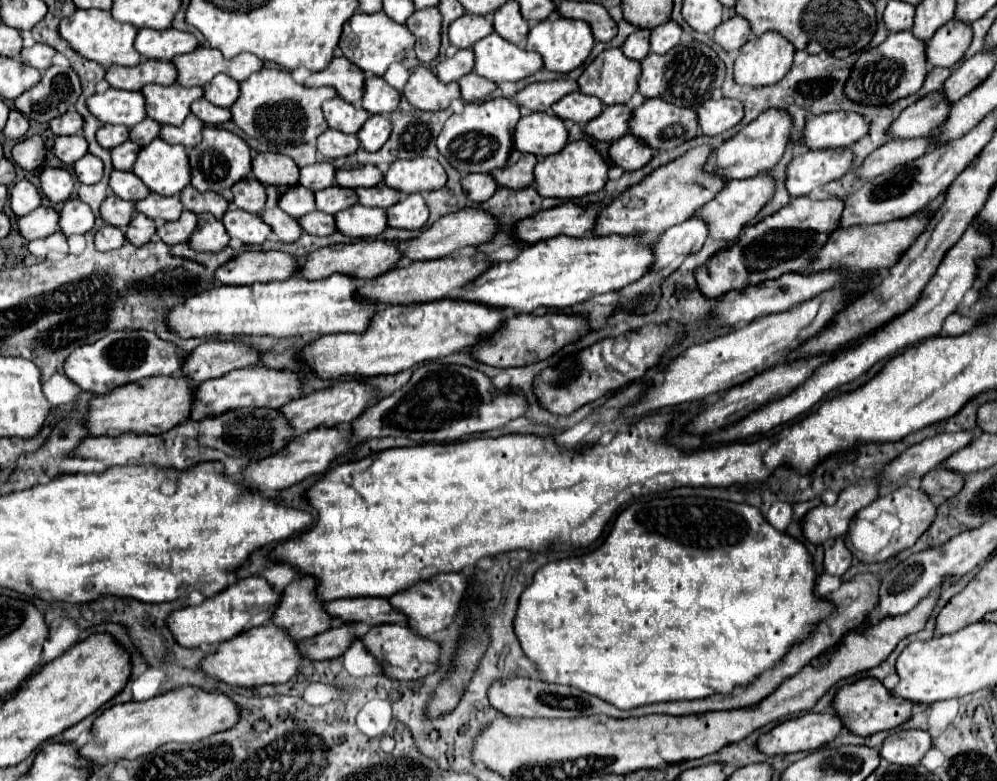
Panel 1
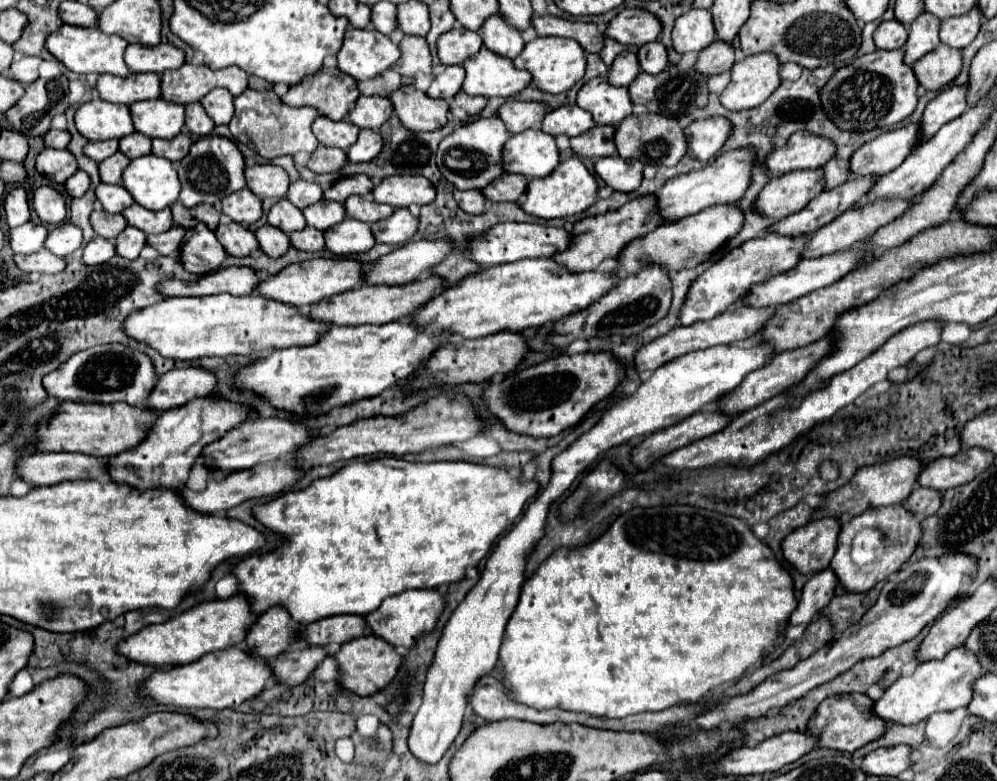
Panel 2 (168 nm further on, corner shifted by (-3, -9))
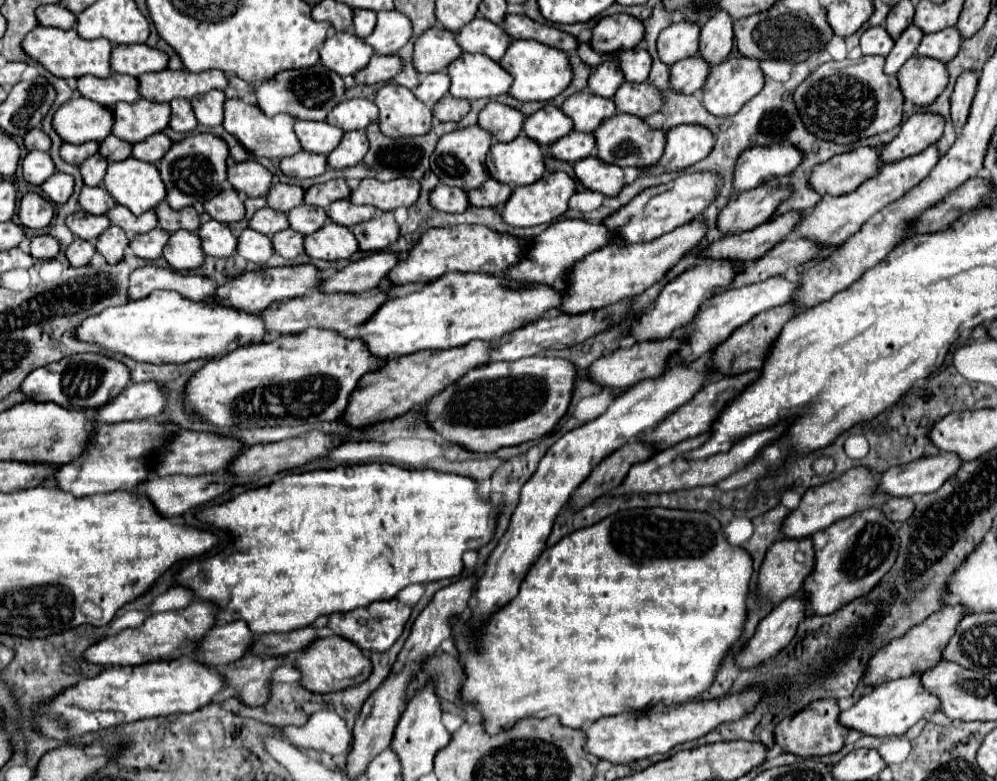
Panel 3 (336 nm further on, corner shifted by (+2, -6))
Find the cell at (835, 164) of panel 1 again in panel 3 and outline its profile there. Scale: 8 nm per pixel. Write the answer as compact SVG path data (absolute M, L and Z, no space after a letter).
M770 180L764 186L742 192L734 200L730 200L728 206L724 206L718 214L716 226L724 236L742 230L754 230L756 226L768 222L778 204L788 196L790 190L784 182Z

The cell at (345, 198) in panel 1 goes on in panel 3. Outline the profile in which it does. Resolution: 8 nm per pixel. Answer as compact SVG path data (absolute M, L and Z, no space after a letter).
M300 204L300 206L296 206L294 210L288 212L290 228L304 234L304 236L320 230L326 220L328 220L328 216L326 216L326 212L322 208L308 206L308 204Z

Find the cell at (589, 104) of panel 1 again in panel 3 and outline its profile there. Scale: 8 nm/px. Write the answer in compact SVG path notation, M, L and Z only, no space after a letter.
M546 104L544 108L540 108L538 112L534 112L526 118L522 130L528 138L536 140L540 146L548 146L548 144L556 142L558 138L566 136L572 130L572 122L570 122L570 118L566 118L562 114L560 108Z

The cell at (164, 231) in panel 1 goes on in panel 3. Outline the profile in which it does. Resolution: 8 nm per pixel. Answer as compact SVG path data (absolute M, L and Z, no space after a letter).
M154 228L146 234L138 234L130 240L130 250L138 256L138 258L144 258L144 260L156 260L162 256L162 250L168 242L168 232L160 230L160 228Z

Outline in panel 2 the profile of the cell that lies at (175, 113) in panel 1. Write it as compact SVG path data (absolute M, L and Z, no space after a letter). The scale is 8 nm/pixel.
M165 99L153 101L139 101L131 107L135 131L145 133L147 137L155 139L173 139L177 133L183 131L185 121L185 107L177 103L169 103Z

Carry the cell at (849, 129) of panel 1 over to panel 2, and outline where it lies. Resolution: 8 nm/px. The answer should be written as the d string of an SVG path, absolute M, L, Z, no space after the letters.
M793 133L785 147L777 147L767 157L771 177L795 171L795 169L817 169L823 167L829 157L837 151L837 145L827 137L813 133Z

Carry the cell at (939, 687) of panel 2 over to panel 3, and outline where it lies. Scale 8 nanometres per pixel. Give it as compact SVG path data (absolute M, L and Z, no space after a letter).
M920 676L890 680L882 686L876 686L870 694L862 696L852 708L846 712L840 712L838 722L854 732L866 734L866 736L902 736L908 728L912 728L926 712L938 710L938 700L928 690L922 688Z

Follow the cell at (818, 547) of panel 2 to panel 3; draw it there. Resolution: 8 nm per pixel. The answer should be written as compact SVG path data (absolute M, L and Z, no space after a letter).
M780 538L780 540L776 540L760 566L760 574L758 574L758 582L756 582L758 598L762 598L766 604L776 606L778 602L786 600L788 596L796 596L802 590L804 578L812 572L812 568L814 568L814 550L812 550L810 538L804 538L804 540Z

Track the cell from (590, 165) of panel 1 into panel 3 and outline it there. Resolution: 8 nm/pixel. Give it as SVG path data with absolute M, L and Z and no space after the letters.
M552 172L534 182L532 186L520 186L512 192L502 210L502 220L510 226L526 228L538 224L550 224L568 210L568 200L576 190L576 182L566 172Z

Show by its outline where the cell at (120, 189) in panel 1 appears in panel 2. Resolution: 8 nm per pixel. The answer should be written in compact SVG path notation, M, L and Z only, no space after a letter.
M101 183L97 187L97 199L101 201L103 209L109 211L109 213L123 213L125 207L135 203L131 193L125 187L121 187L121 185L105 185L105 183Z

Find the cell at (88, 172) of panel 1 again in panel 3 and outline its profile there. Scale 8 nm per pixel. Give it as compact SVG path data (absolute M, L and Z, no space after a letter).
M56 172L56 174L52 174L52 178L48 178L40 188L42 188L44 196L46 196L50 202L54 202L54 204L64 204L64 202L70 198L72 190L74 190L74 180L72 180L72 176L68 176L68 174Z

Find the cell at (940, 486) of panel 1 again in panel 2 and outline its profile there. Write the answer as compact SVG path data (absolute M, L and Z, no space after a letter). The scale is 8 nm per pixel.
M915 487L913 493L909 495L909 511L921 517L929 517L937 513L937 509L941 507L941 497L943 495L937 489Z

